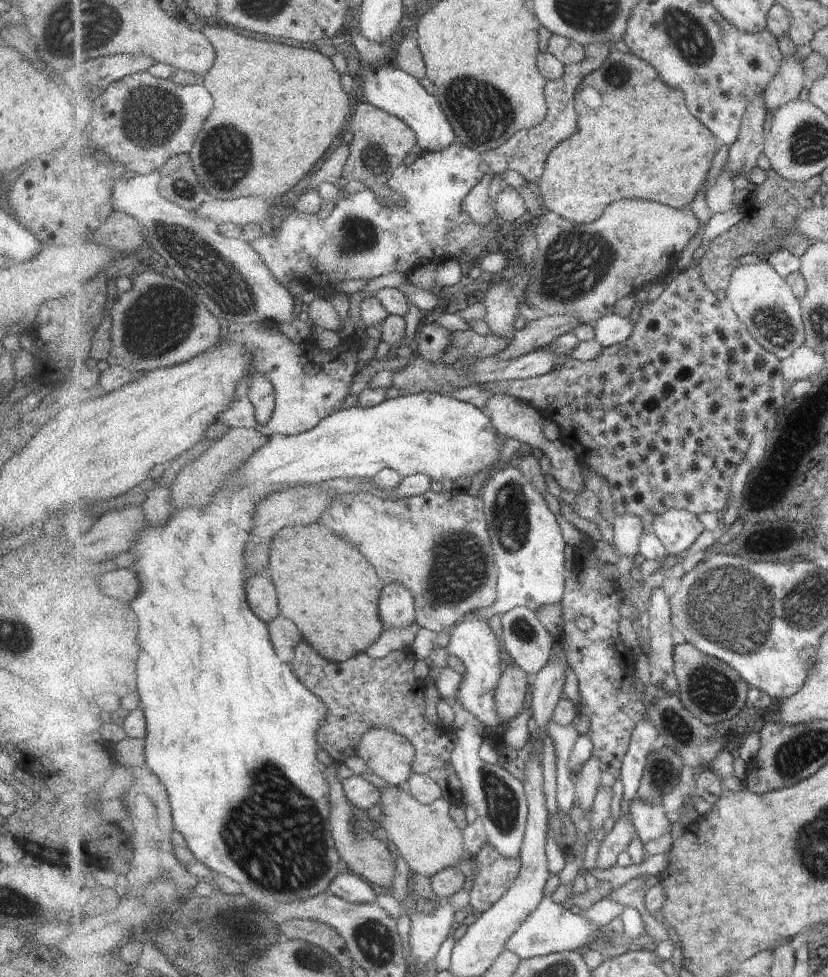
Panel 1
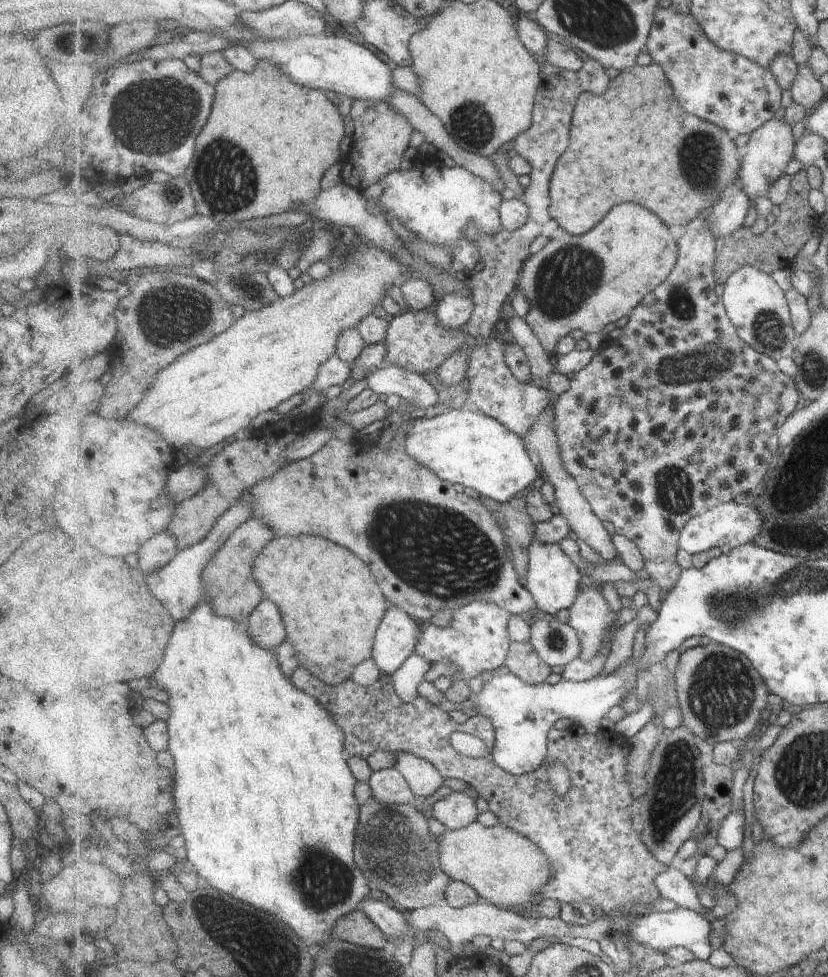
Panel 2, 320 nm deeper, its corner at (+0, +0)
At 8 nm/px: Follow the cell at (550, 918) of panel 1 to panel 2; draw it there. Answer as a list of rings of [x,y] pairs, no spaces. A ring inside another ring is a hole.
[[[680,907],[677,911],[656,911],[651,915],[635,916],[635,924],[637,924],[637,930],[635,930],[635,938],[641,942],[641,944],[647,944],[655,950],[665,951],[671,948],[689,948],[695,956],[701,958],[703,961],[709,961],[711,954],[714,952],[709,938],[711,938],[712,922],[705,920],[704,916],[694,912],[693,910]]]

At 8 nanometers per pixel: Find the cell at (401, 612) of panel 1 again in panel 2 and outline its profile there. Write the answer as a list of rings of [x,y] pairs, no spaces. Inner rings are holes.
[[[389,603],[387,615],[376,633],[374,656],[382,673],[393,674],[416,651],[422,623],[414,620],[403,608]]]

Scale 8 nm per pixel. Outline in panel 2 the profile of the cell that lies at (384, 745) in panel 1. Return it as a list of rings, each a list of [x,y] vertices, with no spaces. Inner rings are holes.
[[[399,752],[395,769],[405,776],[411,791],[422,799],[435,794],[446,779],[430,761],[407,752]]]

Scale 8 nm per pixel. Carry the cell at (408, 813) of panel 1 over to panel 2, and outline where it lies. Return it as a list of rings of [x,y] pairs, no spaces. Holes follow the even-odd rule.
[[[477,821],[463,829],[445,830],[437,840],[443,871],[452,880],[473,886],[483,901],[486,900],[495,907],[515,913],[523,912],[525,915],[530,914],[531,908],[536,910],[536,905],[541,900],[542,889],[551,881],[552,865],[535,842],[502,824],[486,828]]]

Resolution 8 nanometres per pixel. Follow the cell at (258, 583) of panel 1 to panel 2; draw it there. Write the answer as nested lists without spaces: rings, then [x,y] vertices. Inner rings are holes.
[[[265,600],[263,604],[259,604],[259,608],[255,608],[255,612],[251,614],[249,632],[255,644],[263,644],[263,648],[275,650],[285,642],[287,628],[283,624],[279,608],[271,600]]]

